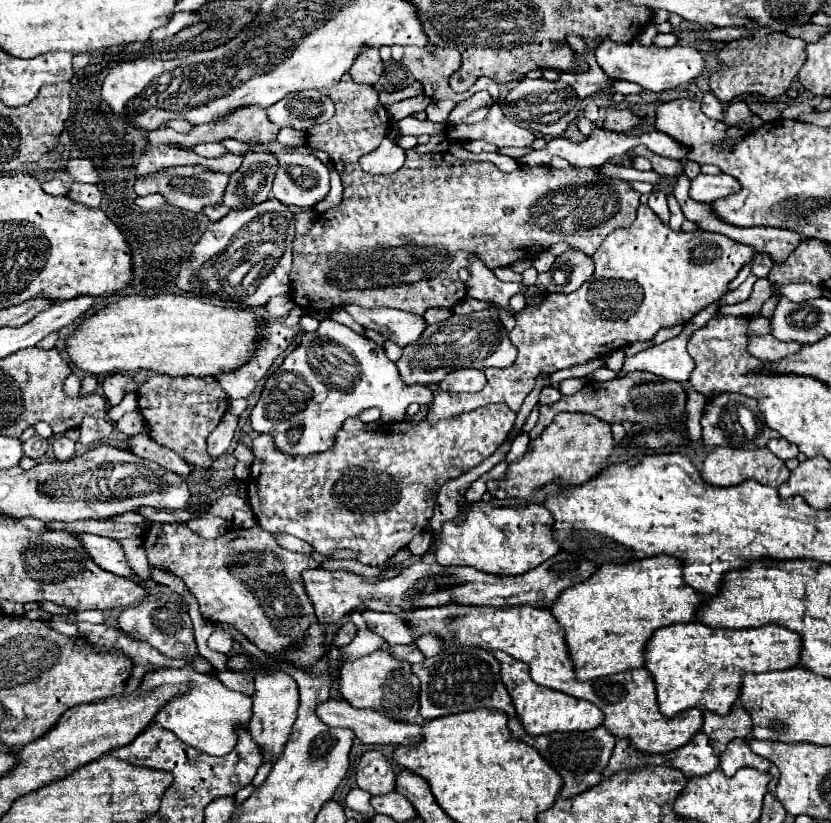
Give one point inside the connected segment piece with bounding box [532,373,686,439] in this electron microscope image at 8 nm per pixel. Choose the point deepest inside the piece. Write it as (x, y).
(641, 398)

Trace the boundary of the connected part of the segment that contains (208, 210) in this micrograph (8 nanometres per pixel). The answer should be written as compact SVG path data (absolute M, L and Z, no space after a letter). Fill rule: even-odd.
M206 205L206 207L202 209L202 213L204 213L210 221L218 221L218 219L222 219L222 217L228 213L228 209L226 209L224 205Z

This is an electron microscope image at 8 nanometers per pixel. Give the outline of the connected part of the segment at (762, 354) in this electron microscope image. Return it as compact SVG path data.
M754 315L748 323L748 353L756 359L762 361L778 361L782 357L788 357L790 353L796 353L802 345L798 343L782 343L782 341L774 341L774 337L770 337L770 325L768 319Z

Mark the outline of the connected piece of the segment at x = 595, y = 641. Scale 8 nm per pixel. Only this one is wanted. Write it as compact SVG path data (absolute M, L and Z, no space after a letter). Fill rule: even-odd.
M670 555L646 557L626 565L602 565L590 581L562 593L552 615L566 631L568 651L580 681L642 667L646 643L656 629L696 621L704 597L684 583L682 567L684 563Z

